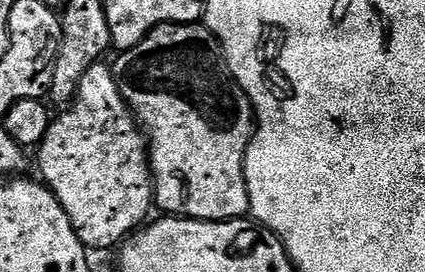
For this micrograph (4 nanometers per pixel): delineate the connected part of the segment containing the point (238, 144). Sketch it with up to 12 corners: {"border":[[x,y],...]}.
{"border":[[163,23],[112,63],[167,216],[250,209],[256,120],[217,37]]}

